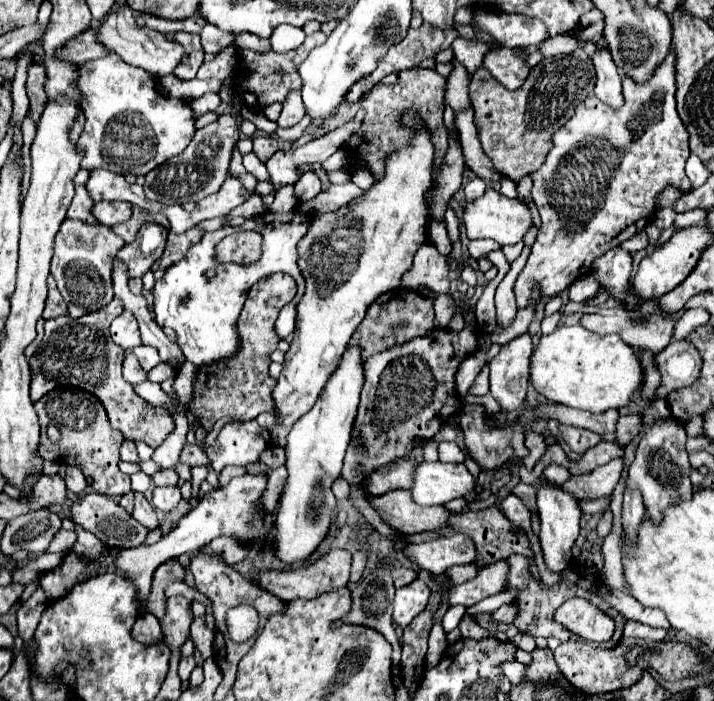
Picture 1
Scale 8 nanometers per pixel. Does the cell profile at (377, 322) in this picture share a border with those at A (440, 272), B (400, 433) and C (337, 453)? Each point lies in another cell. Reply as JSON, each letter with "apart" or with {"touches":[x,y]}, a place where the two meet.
{"A":{"touches":[408,288]},"B":{"touches":[398,344]},"C":{"touches":[360,350]}}

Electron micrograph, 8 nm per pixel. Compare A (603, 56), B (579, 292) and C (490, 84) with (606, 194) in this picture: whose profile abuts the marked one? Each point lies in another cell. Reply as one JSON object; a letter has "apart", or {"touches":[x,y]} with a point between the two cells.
{"A":{"touches":[607,103]},"B":{"touches":[579,278]},"C":{"touches":[556,131]}}

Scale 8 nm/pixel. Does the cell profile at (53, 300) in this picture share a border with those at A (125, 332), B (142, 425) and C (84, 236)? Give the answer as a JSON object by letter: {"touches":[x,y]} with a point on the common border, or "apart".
{"A":"apart","B":{"touches":[56,317]},"C":{"touches":[60,293]}}

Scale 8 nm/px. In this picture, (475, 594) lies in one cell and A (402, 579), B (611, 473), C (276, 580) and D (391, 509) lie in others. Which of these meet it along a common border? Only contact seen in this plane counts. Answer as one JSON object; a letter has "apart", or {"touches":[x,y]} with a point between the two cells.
{"A":"apart","B":"apart","C":"apart","D":"apart"}

